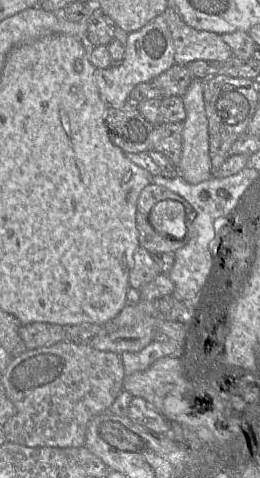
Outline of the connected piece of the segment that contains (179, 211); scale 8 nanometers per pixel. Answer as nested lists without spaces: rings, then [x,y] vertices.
[[[176,200],[158,202],[151,210],[149,221],[156,232],[163,236],[183,240],[188,233],[185,206]]]

